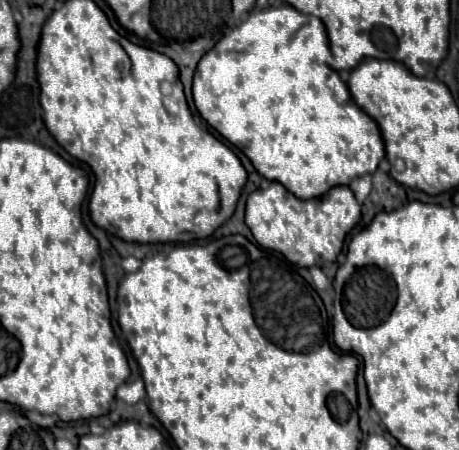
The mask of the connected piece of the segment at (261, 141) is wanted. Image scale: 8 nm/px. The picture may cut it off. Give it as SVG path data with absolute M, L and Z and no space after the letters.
M281 5L281 7L267 7L267 9L259 9L249 13L249 17L231 31L231 35L223 37L211 51L207 51L195 71L195 79L193 79L193 99L195 99L195 107L199 109L199 113L203 115L203 119L217 129L231 145L239 147L253 163L253 167L267 177L269 181L279 181L283 187L287 187L293 195L297 195L299 199L311 199L311 197L321 197L323 193L327 193L327 189L335 187L335 185L349 185L355 177L361 177L365 173L375 173L379 161L385 157L385 143L381 137L381 129L375 123L375 119L371 119L351 97L345 81L339 77L339 73L329 65L331 61L331 49L329 49L329 37L325 31L325 25L319 17L311 17L305 13L299 13L295 7L291 5Z

